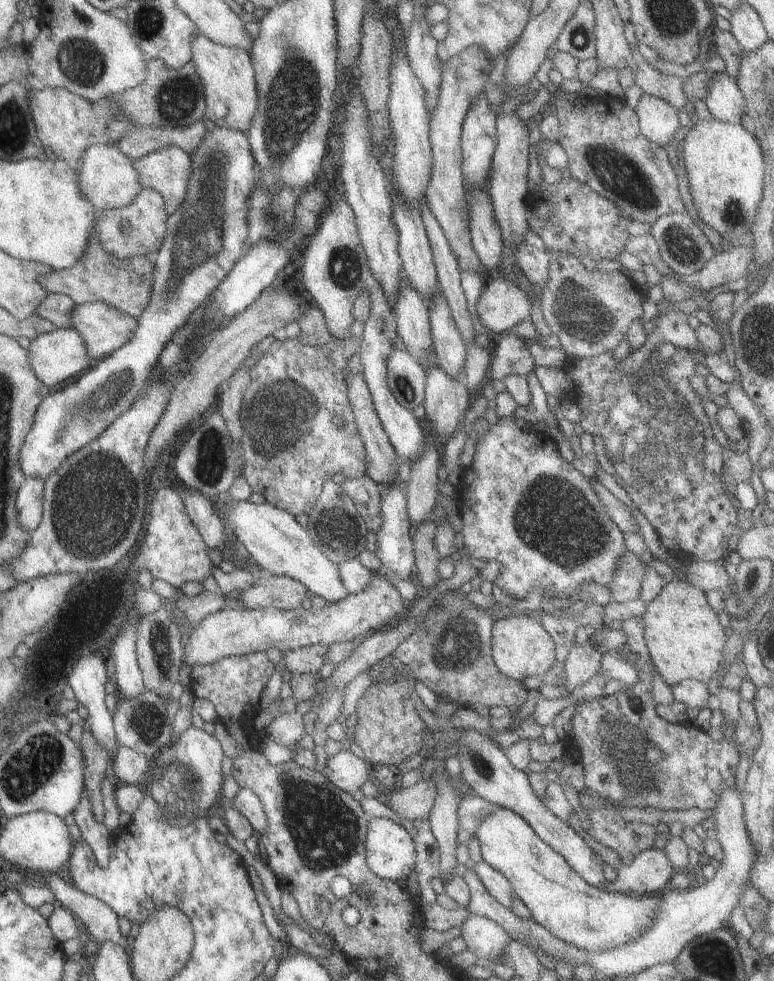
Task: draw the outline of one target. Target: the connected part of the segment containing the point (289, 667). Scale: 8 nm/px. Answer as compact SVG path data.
M319 643L304 646L284 654L278 666L286 677L292 673L319 674L320 668L326 664L327 651L328 647Z

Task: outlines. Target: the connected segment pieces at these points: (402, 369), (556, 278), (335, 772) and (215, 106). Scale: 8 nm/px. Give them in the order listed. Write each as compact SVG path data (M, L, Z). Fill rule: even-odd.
M394 348L387 359L387 386L396 401L412 411L423 404L425 369L406 349Z
M567 254L550 260L549 282L541 297L542 316L559 339L559 347L566 356L575 358L591 358L615 350L630 324L650 312L646 294L634 280L620 271L588 272L580 259Z
M349 750L328 758L323 774L339 790L355 794L368 781L370 764Z
M200 32L191 39L191 62L205 97L206 117L216 125L247 134L258 105L258 92L249 52L239 47L214 43Z

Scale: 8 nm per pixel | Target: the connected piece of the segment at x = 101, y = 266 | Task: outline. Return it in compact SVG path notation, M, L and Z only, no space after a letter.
M91 235L82 257L74 265L53 269L49 274L43 273L36 282L44 291L68 296L76 305L99 301L136 319L148 305L153 271L154 265L144 255L118 259L105 252L96 237Z

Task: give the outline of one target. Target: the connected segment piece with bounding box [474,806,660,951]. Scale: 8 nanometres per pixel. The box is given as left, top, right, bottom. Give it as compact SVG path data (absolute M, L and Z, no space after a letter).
M499 806L495 812L482 820L474 835L479 838L484 862L502 872L511 885L514 896L529 909L531 919L555 938L588 951L602 951L634 941L651 925L659 904L660 893L636 896L610 892L587 884L570 868L562 856L536 836L534 830L518 814Z

